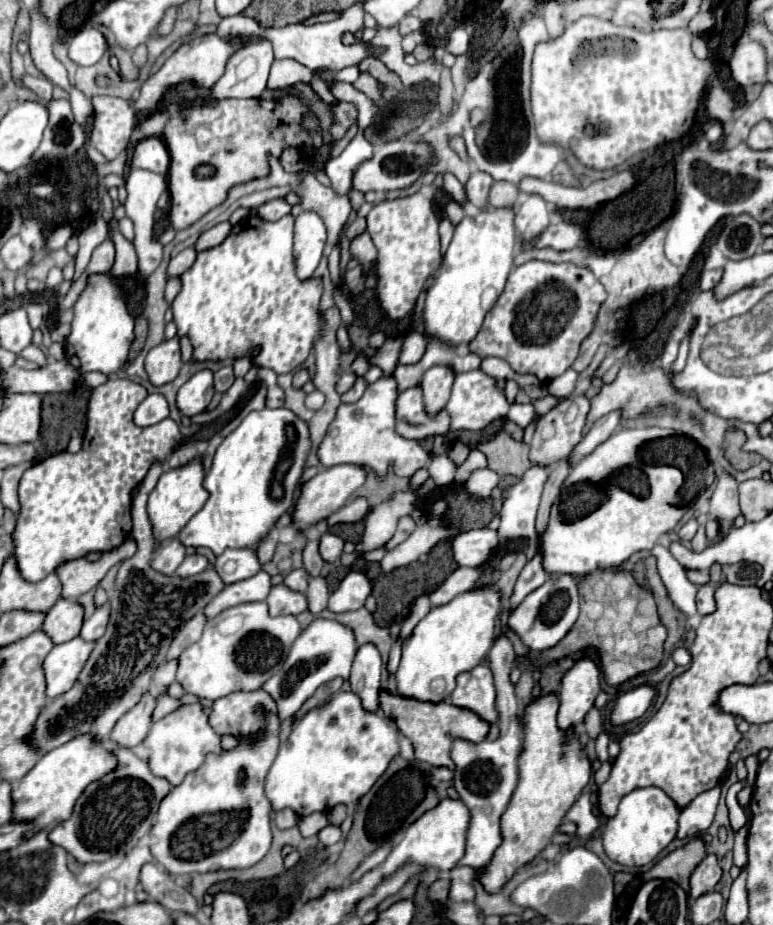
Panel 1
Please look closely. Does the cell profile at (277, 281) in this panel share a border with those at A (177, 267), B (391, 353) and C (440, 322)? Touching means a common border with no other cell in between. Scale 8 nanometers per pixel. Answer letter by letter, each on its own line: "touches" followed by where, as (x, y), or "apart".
A: touches (191, 266)
B: apart
C: apart

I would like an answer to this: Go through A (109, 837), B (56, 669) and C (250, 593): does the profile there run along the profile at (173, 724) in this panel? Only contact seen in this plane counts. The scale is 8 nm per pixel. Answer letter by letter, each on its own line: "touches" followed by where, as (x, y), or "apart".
A: touches (158, 775)
B: apart
C: apart

